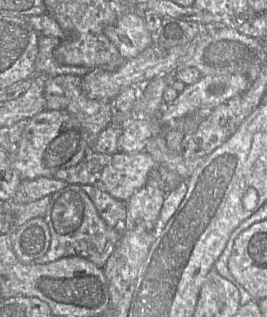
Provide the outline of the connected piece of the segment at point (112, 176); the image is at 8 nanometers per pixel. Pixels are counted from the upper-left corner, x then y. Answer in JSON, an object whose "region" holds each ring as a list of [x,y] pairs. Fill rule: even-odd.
{"region":[[[90,151],[79,164],[59,170],[53,178],[63,180],[68,184],[93,185],[112,197],[127,203],[133,194],[145,185],[149,175],[155,170],[159,172],[166,193],[173,191],[184,181],[175,171],[158,165],[147,152],[101,154]]]}

